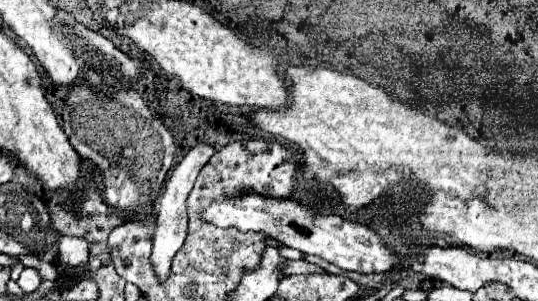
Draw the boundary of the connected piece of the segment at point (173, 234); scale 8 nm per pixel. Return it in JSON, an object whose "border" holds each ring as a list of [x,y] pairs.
{"border":[[[197,145],[193,147],[185,159],[173,169],[171,177],[165,181],[165,189],[161,191],[159,197],[159,213],[155,217],[155,233],[153,233],[153,249],[151,249],[151,265],[157,273],[157,281],[165,281],[169,277],[169,267],[173,255],[183,247],[185,237],[187,237],[187,197],[193,189],[193,183],[203,169],[203,165],[211,159],[215,149],[211,145]]]}

